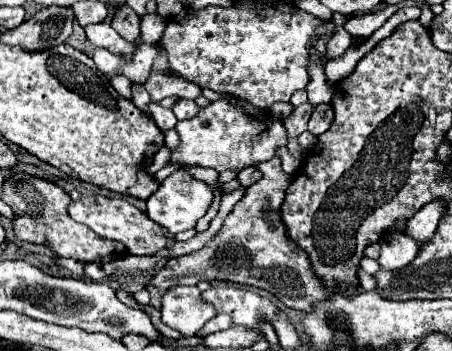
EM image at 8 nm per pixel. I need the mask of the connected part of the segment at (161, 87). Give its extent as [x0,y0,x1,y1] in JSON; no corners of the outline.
[144,42,200,102]

